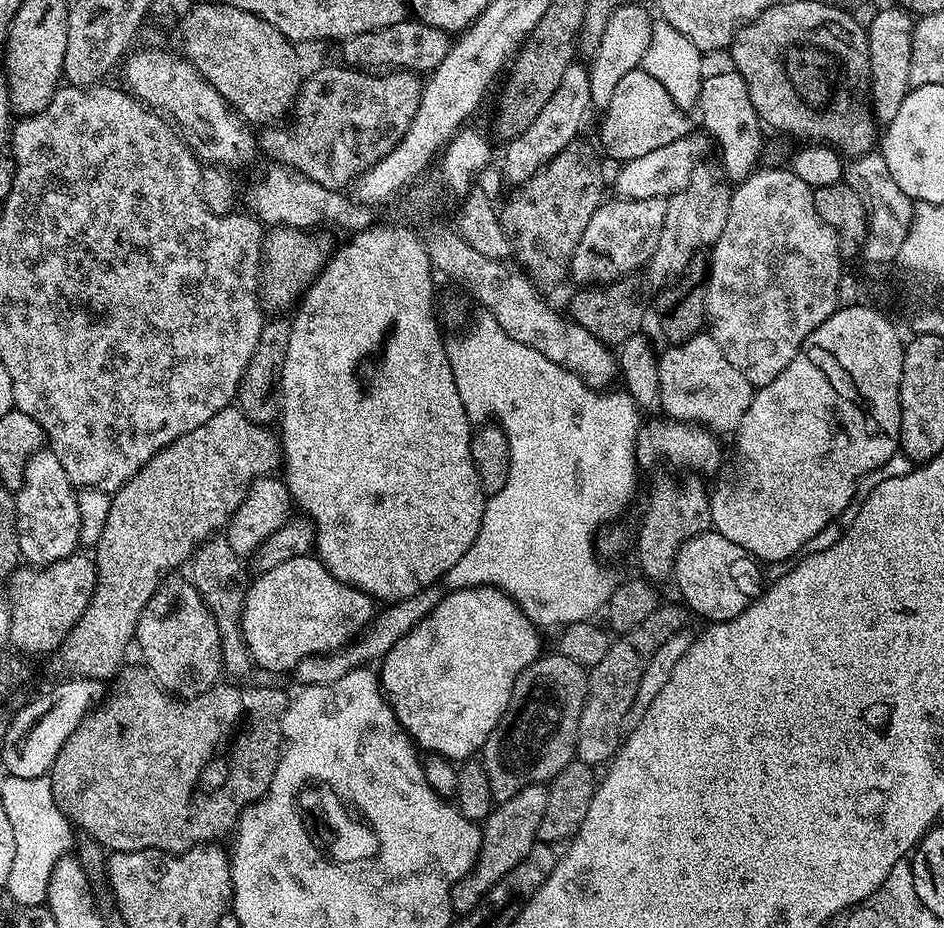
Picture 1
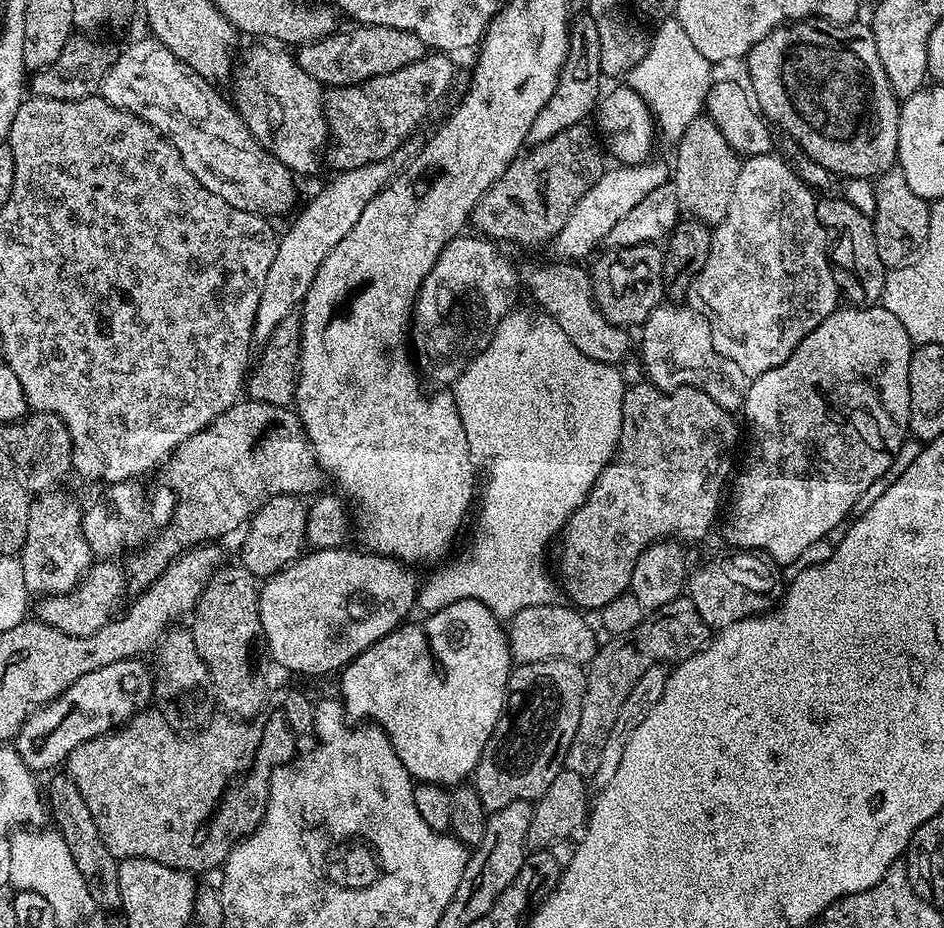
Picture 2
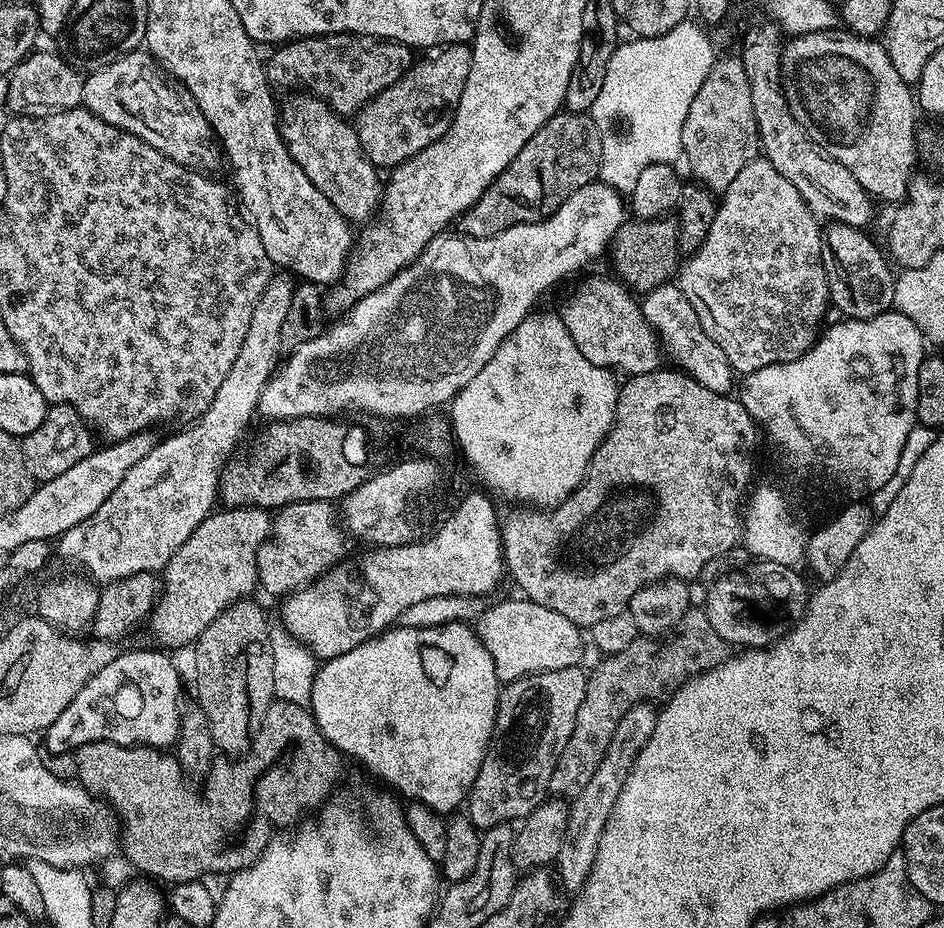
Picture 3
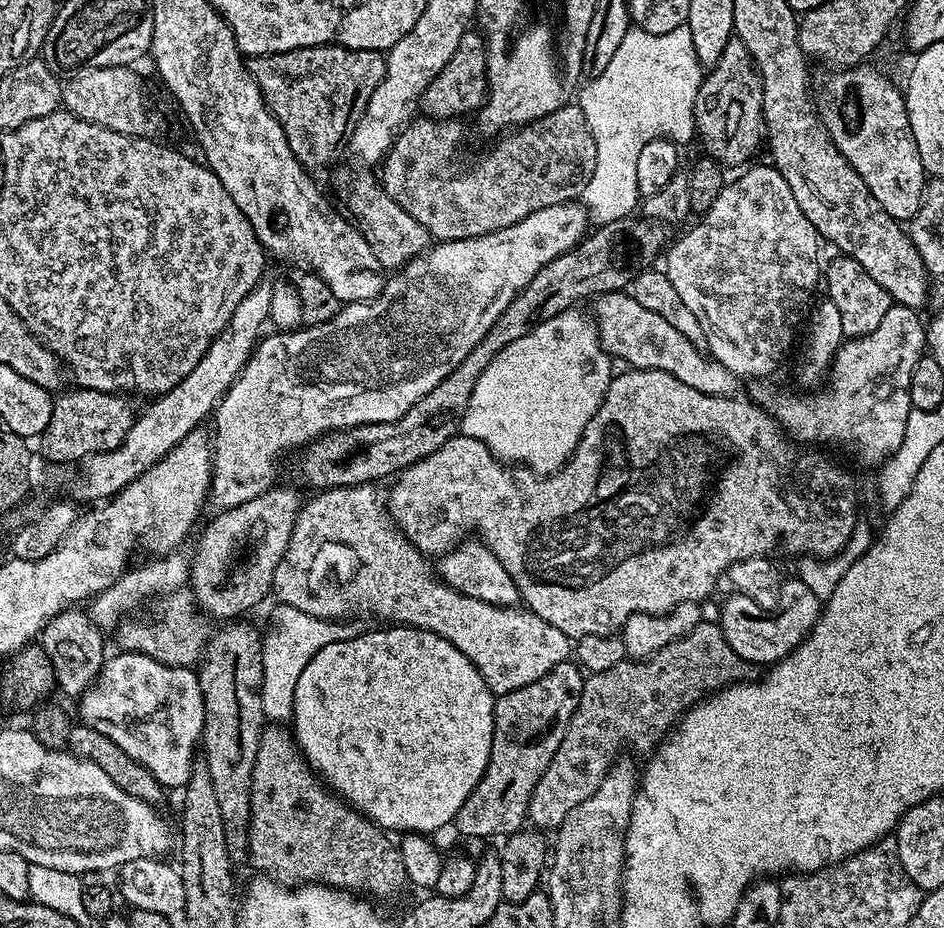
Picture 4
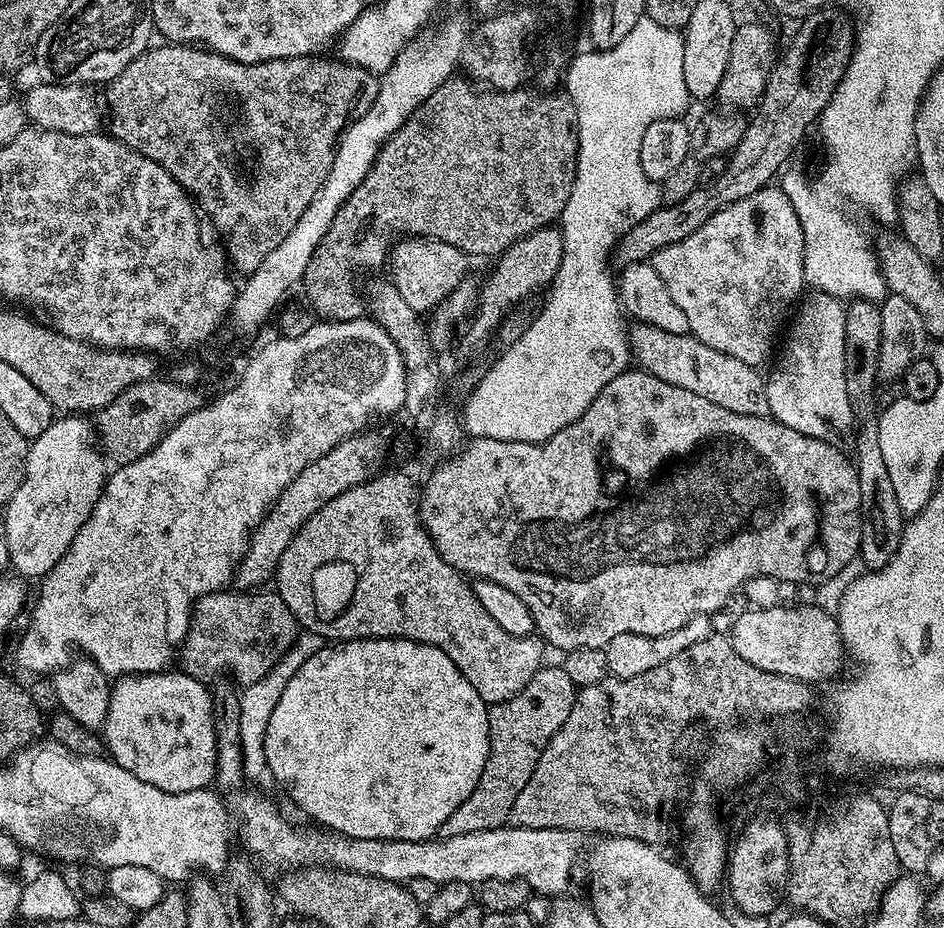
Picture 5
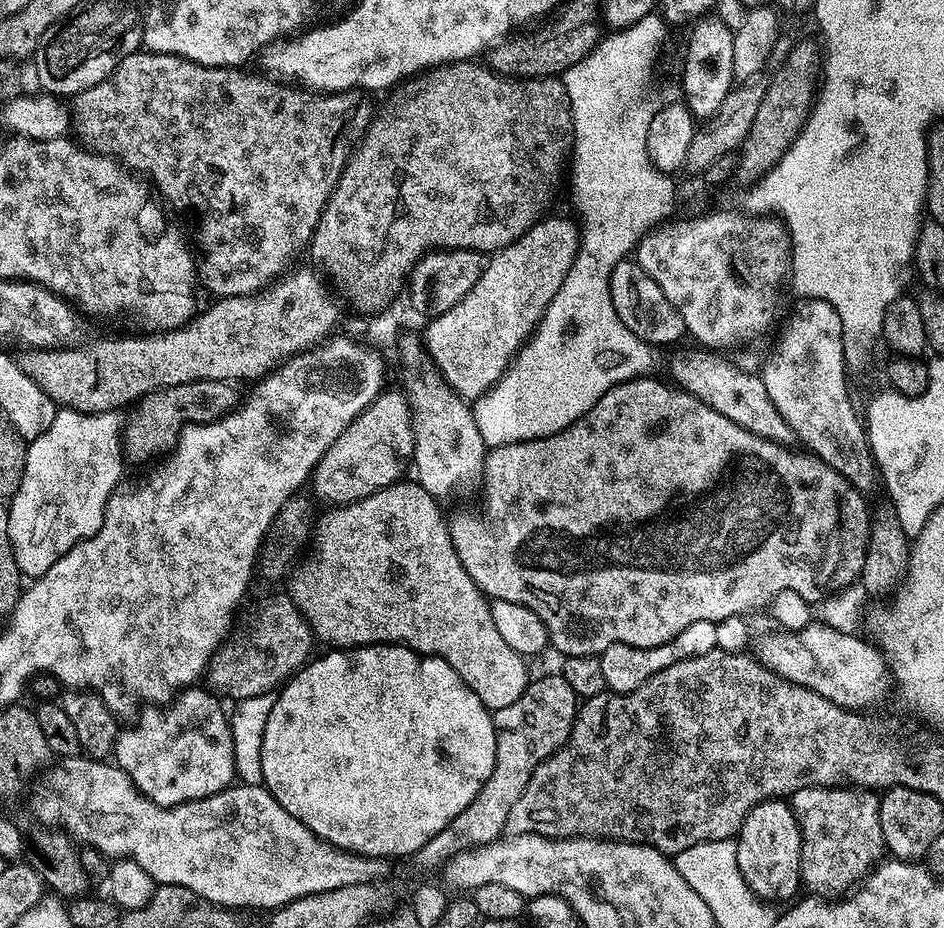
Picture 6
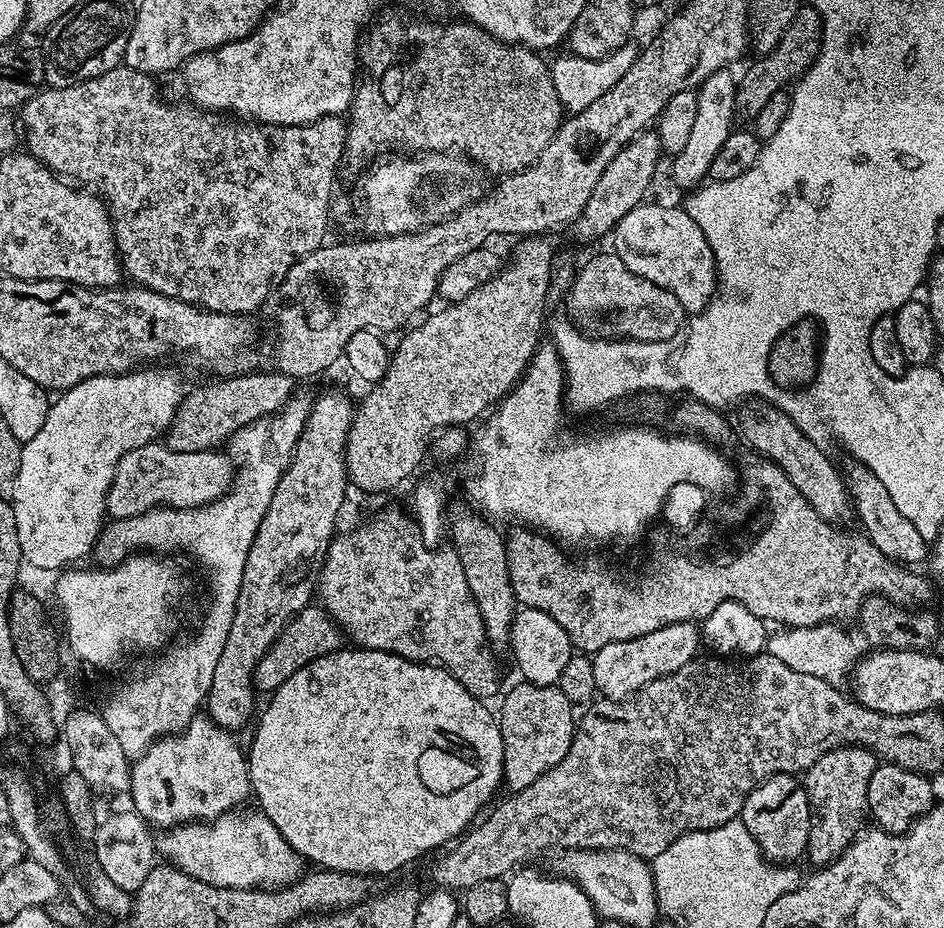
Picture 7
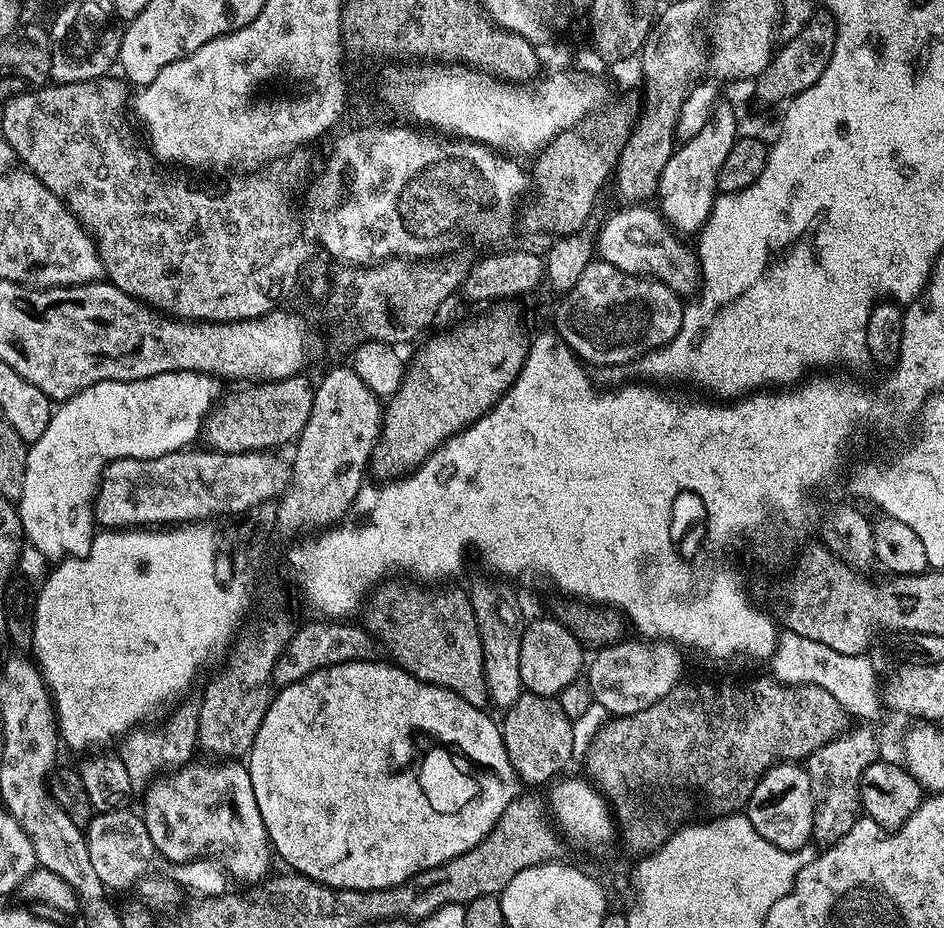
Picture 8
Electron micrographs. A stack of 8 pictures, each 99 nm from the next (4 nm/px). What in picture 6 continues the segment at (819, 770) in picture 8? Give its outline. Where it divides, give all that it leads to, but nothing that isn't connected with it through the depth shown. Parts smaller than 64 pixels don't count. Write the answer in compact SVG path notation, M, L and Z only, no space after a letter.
M859 786L804 788L795 797L794 807L802 834L801 881L817 880L828 888L838 887L840 880L859 881L885 855L880 796L873 789Z

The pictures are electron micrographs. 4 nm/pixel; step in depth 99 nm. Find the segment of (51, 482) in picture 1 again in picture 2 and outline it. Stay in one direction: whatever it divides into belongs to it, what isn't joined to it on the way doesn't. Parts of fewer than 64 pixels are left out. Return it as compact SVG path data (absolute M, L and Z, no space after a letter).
M40 494L28 505L28 521L26 522L26 538L24 547L18 553L21 562L25 585L33 597L43 598L66 594L75 588L94 563L90 546L84 537L84 518L81 505L76 505L68 496L52 496Z

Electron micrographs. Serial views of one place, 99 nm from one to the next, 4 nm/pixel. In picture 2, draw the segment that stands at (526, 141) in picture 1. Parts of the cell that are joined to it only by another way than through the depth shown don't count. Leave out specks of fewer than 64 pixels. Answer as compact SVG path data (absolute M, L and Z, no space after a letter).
M580 14L580 16L571 21L570 35L568 38L568 54L566 62L560 66L560 77L550 94L550 100L542 106L542 110L536 112L534 124L528 128L527 143L535 146L554 138L554 134L562 134L562 130L570 130L570 126L585 123L597 111L597 105L601 101L602 89L600 82L602 75L599 68L599 40L598 26L595 24L595 18L592 14Z

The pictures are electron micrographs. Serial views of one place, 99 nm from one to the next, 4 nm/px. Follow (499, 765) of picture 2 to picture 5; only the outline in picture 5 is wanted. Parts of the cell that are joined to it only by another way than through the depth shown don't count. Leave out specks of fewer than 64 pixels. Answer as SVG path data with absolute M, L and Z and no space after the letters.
M541 666L521 692L514 694L514 698L489 707L490 746L486 766L470 798L466 798L466 802L462 802L462 806L458 806L458 810L442 822L439 839L474 834L478 830L494 830L509 823L514 798L518 798L518 794L522 794L522 786L530 782L530 774L534 774L534 766L540 761L542 750L546 750L550 738L554 738L566 718L570 718L570 710L576 701L578 689L574 682L570 682L570 674L566 674L562 666L548 667Z

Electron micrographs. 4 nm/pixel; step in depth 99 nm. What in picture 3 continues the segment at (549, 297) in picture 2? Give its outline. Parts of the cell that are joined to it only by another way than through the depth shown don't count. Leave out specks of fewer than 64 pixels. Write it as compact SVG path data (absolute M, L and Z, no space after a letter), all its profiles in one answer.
M592 276L582 281L558 309L559 318L566 330L570 330L574 346L578 346L578 350L582 350L582 354L590 358L594 366L609 370L621 368L628 376L654 372L662 364L662 341L652 324L646 322L640 300L619 279L611 279Z

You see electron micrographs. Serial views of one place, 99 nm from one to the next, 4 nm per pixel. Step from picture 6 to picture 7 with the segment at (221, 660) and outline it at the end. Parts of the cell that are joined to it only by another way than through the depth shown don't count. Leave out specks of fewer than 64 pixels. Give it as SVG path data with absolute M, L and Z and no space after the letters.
M309 606L303 608L301 612L288 623L288 627L266 650L266 654L258 662L254 670L252 683L260 694L271 694L290 678L290 674L298 674L302 666L317 660L319 656L325 656L331 652L338 652L342 647L342 633L340 627L332 621L331 616L320 606Z

